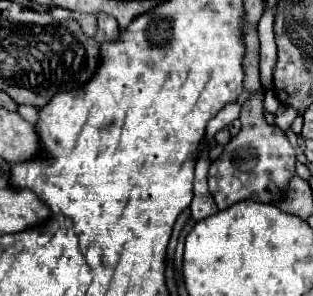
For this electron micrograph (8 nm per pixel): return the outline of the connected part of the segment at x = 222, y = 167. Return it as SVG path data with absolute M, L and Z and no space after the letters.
M263 93L255 95L241 109L241 131L225 147L223 155L209 167L209 191L219 209L227 209L239 201L253 199L259 203L273 203L275 197L283 197L285 189L295 177L297 155L287 135L263 119Z

